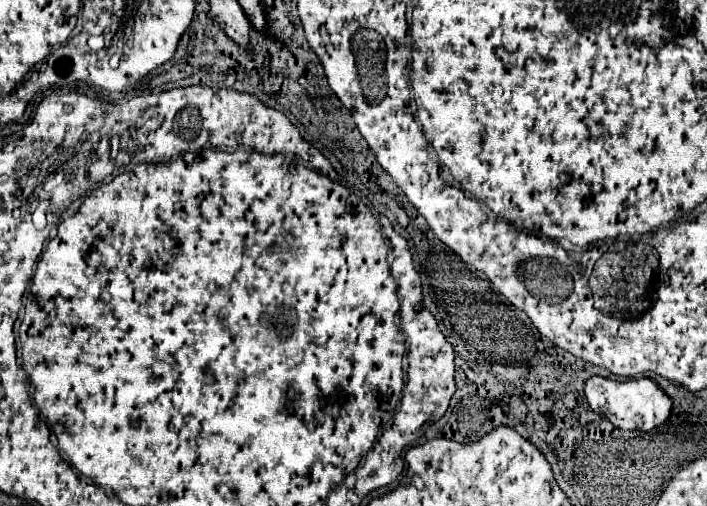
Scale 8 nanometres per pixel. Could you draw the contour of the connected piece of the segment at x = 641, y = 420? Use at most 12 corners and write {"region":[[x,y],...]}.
{"region":[[591,377],[591,409],[625,431],[669,421],[671,397],[651,377]]}

